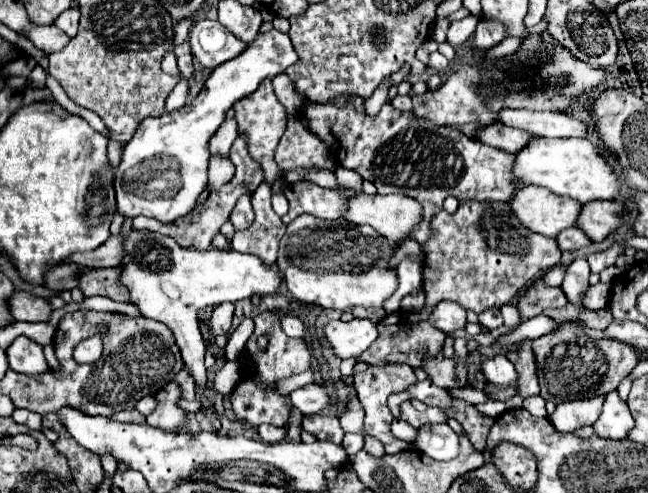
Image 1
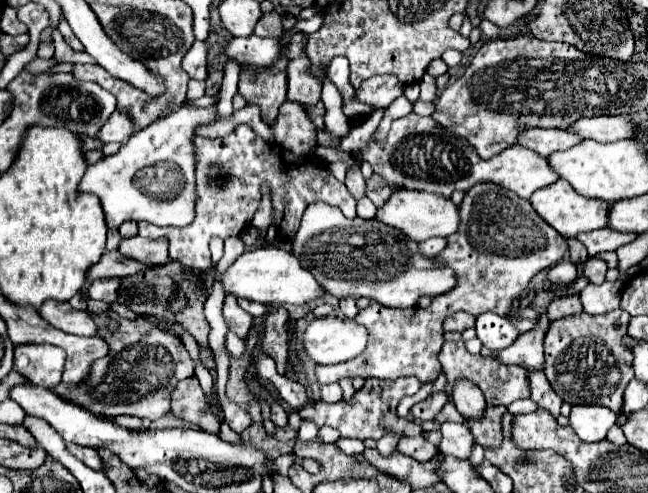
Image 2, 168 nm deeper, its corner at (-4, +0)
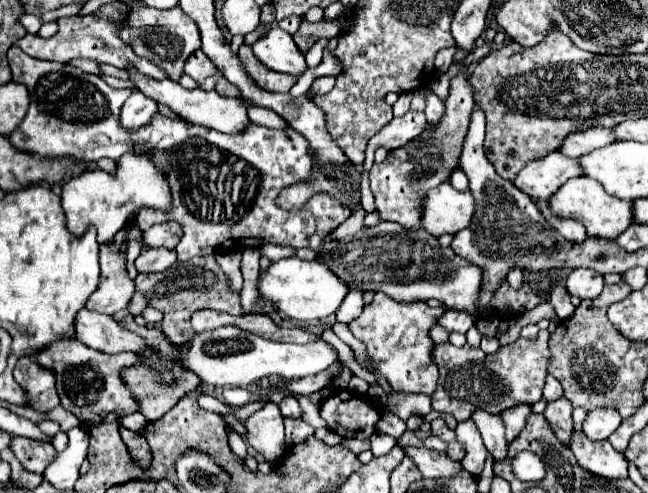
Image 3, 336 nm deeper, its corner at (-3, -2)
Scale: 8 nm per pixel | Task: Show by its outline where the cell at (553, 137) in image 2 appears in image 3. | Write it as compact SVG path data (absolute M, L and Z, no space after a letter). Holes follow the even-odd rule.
M593 127L593 129L583 129L577 133L569 133L559 147L559 153L563 153L565 157L581 157L593 149L599 149L603 145L613 143L615 137L611 133L611 129L603 129L603 127Z

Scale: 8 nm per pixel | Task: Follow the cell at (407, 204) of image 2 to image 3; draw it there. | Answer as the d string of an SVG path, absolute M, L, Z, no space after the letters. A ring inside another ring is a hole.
M449 181L427 191L421 203L421 227L441 237L445 233L455 235L465 229L473 215L473 195L467 191L457 191Z

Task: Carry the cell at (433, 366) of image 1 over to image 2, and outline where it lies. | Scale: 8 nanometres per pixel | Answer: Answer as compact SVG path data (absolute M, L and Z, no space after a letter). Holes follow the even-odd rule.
M460 379L454 387L454 403L456 403L456 409L460 411L460 415L464 419L472 419L472 421L478 421L484 417L484 411L486 411L486 401L484 401L484 395L482 391L472 385L470 381L466 379Z

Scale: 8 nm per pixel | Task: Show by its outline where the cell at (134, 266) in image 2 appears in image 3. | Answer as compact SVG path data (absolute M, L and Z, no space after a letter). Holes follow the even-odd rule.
M145 249L135 259L135 269L139 273L161 273L175 263L177 255L169 249Z

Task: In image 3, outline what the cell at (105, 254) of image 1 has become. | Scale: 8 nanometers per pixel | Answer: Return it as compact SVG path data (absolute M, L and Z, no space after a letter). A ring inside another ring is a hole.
M175 221L153 225L149 231L143 233L143 243L147 249L159 249L159 247L175 249L179 239L181 239L181 227Z

